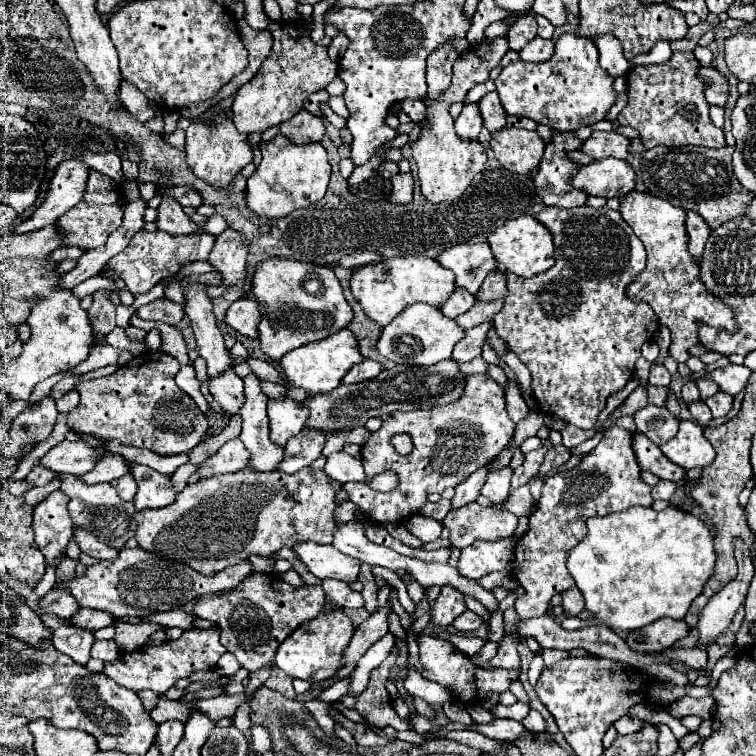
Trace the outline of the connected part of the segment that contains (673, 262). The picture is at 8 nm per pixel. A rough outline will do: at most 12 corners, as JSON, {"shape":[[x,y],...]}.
{"shape":[[638,190],[622,218],[648,256],[626,288],[690,358],[698,322],[738,332],[686,248],[686,210]]}

